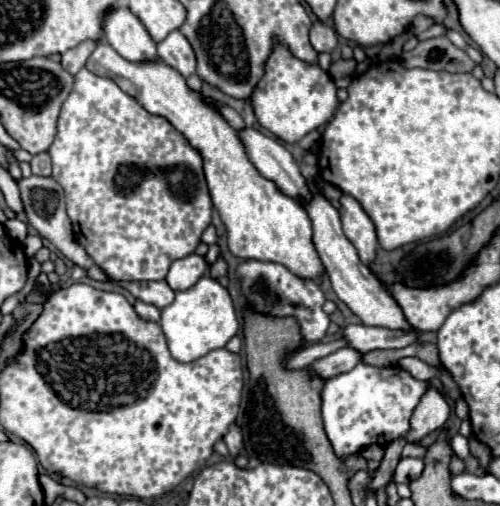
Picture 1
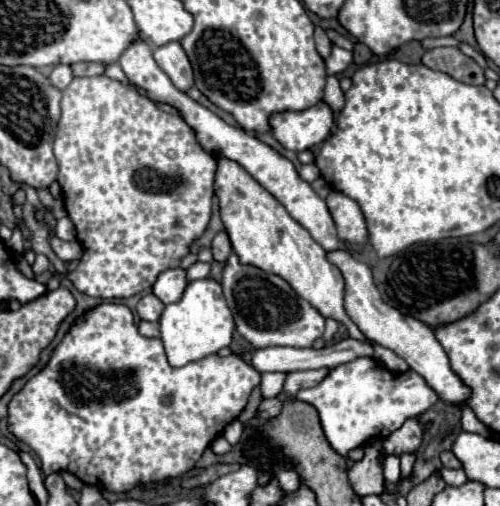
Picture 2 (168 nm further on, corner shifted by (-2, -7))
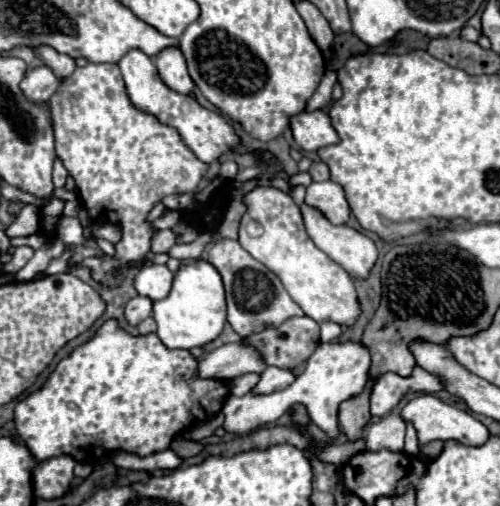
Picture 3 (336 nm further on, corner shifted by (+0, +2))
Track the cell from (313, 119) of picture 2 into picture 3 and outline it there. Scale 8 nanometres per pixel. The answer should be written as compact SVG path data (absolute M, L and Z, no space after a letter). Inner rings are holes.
M314 110L314 114L310 112L296 114L290 120L290 128L294 142L304 152L318 152L324 146L340 142L336 130L330 124L328 114L322 110Z

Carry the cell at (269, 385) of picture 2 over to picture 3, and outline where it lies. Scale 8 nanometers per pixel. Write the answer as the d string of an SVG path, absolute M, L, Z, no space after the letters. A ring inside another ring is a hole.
M242 374L238 378L230 378L230 380L224 380L224 382L228 384L228 390L230 390L232 396L244 396L254 388L258 378L260 378L258 374Z

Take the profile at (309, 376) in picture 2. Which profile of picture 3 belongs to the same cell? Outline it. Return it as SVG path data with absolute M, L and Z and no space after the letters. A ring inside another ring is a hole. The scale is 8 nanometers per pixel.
M270 366L260 374L258 384L250 392L252 394L270 394L270 392L276 392L276 390L284 390L292 382L294 382L294 374L290 370Z

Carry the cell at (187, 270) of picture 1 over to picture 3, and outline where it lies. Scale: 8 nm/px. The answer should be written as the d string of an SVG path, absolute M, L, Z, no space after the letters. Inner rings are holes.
M144 266L134 278L134 288L140 296L150 300L162 300L170 292L170 282L174 274L166 266Z

